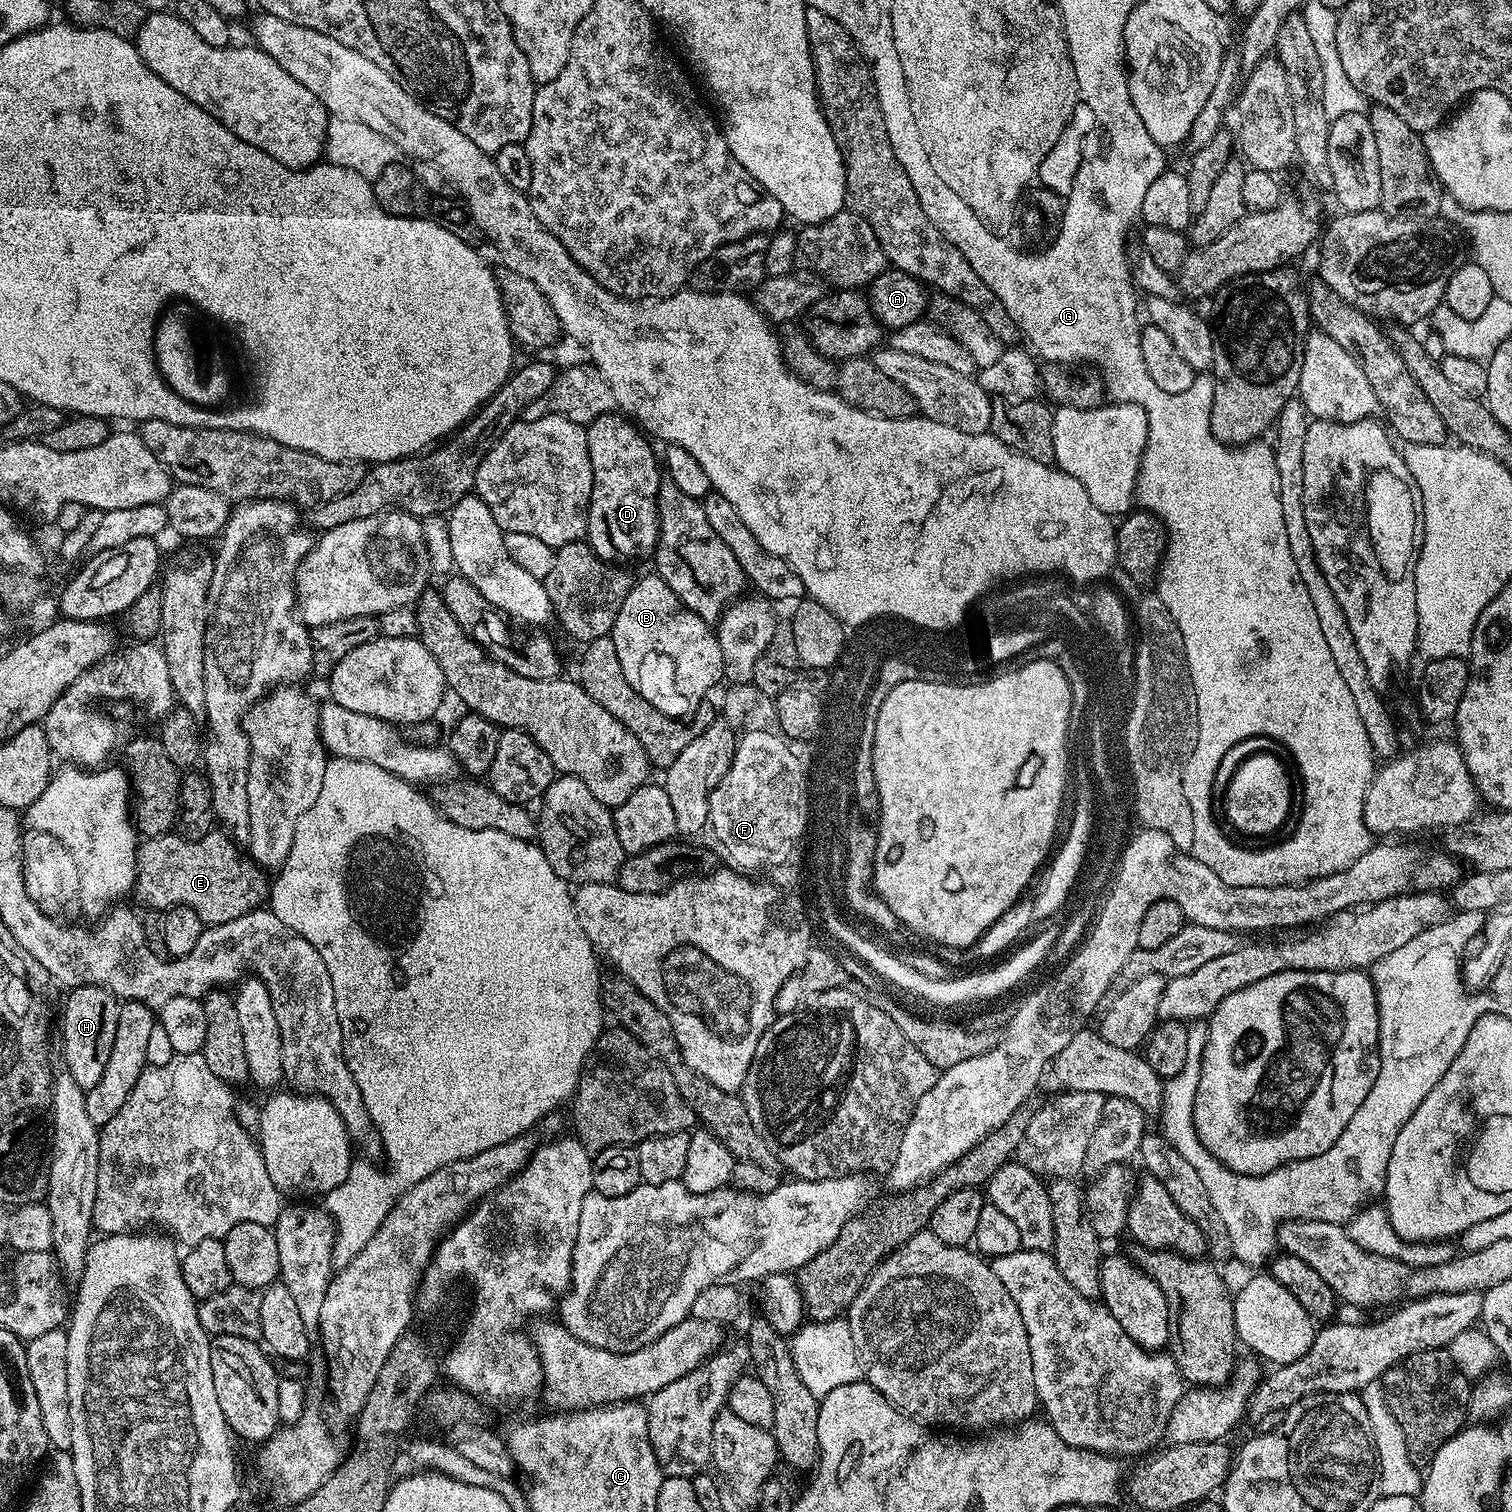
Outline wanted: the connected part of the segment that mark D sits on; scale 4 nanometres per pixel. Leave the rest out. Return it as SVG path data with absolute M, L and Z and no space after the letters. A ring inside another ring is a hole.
M615 411L598 417L593 424L587 425L587 430L592 467L587 543L593 552L608 558L612 558L612 555L651 557L655 553L660 532L656 499L662 479L662 464L658 459L658 452L648 445L649 437L629 417Z

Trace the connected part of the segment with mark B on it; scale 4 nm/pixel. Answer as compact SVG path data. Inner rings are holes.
M657 574L644 576L633 583L626 594L626 602L622 602L622 610L618 610L618 618L614 618L610 635L614 650L618 650L618 662L622 662L622 674L626 674L626 682L630 682L630 686L634 686L634 690L638 690L638 694L650 702L650 706L662 710L662 714L667 716L691 717L697 706L705 703L707 696L704 695L716 683L724 680L722 646L713 625L688 609Z

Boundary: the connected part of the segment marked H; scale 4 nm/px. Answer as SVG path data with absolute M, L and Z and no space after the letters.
M93 984L73 988L67 995L64 1000L64 1013L60 1016L60 1034L64 1046L62 1068L86 1093L98 1086L98 1081L106 1070L106 1062L110 1062L110 1049L114 1046L114 1033L118 1030L121 1001L117 1000L110 990Z

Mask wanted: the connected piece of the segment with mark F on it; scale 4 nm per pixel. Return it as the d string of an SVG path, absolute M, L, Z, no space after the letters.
M750 731L743 733L736 745L735 756L731 762L731 768L723 777L721 777L719 785L711 792L710 796L710 810L708 811L708 821L711 832L713 831L717 840L724 848L727 856L731 861L729 863L744 872L755 872L760 868L772 868L786 863L794 850L797 848L799 842L803 841L808 829L808 822L811 819L811 808L809 806L809 792L808 792L808 774L796 773L796 770L802 766L801 760L796 756L792 747L781 735L773 731Z

